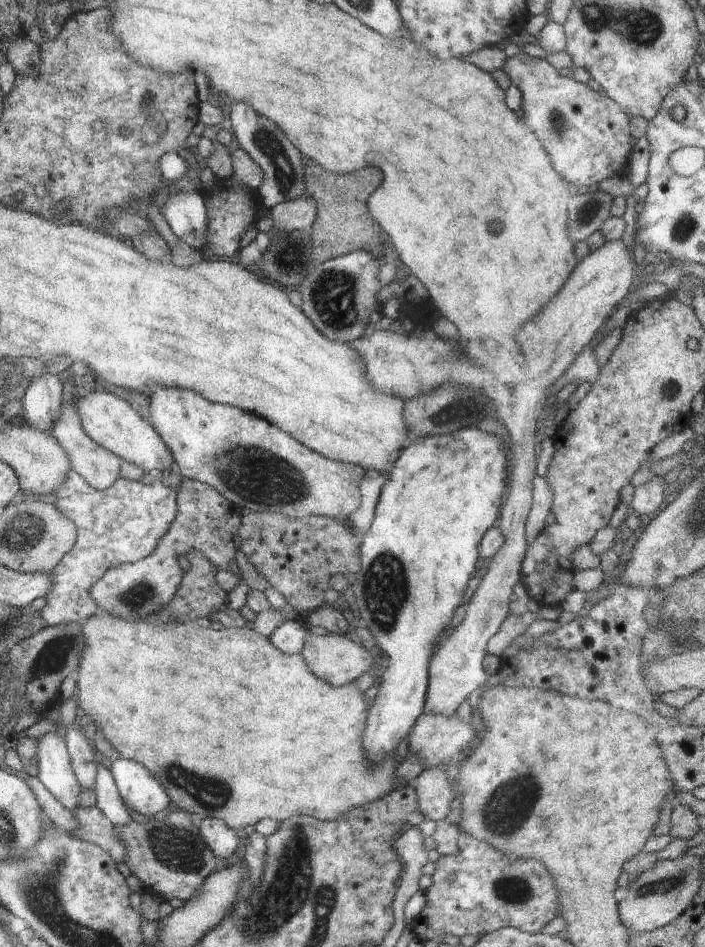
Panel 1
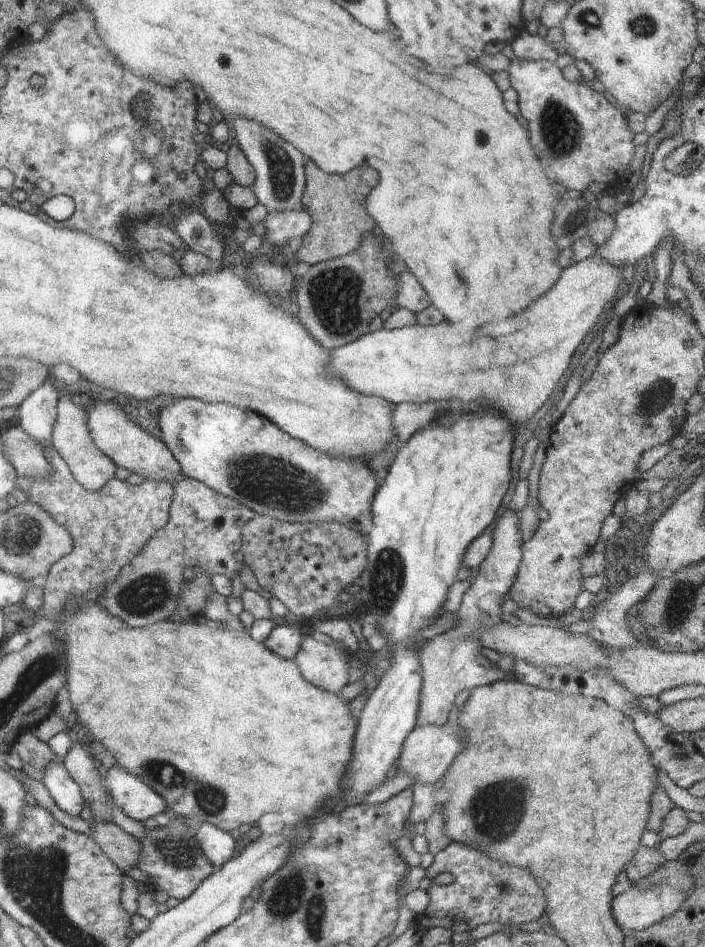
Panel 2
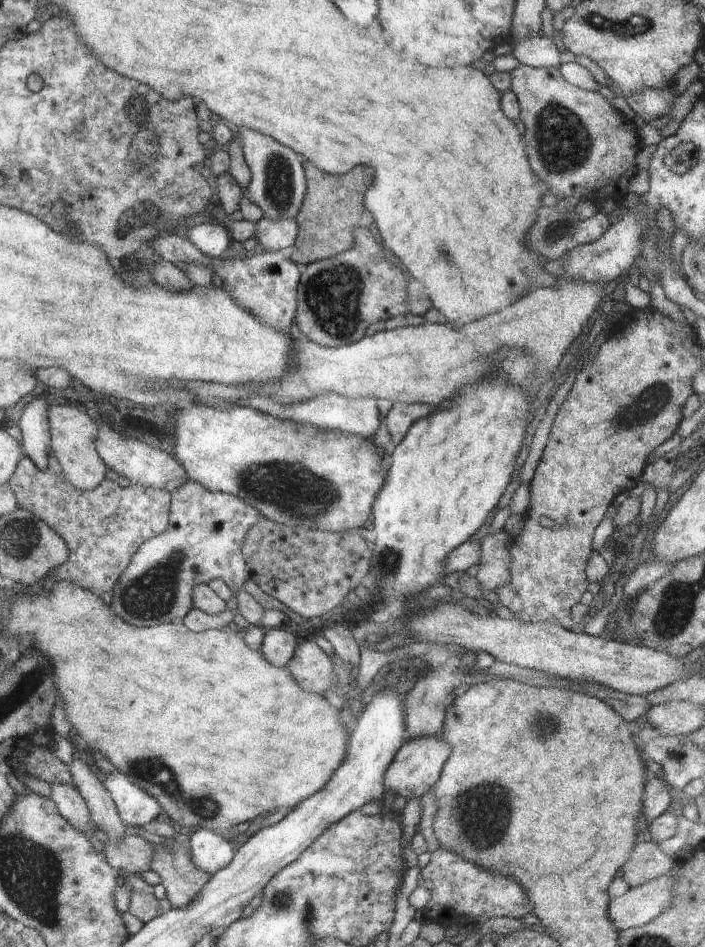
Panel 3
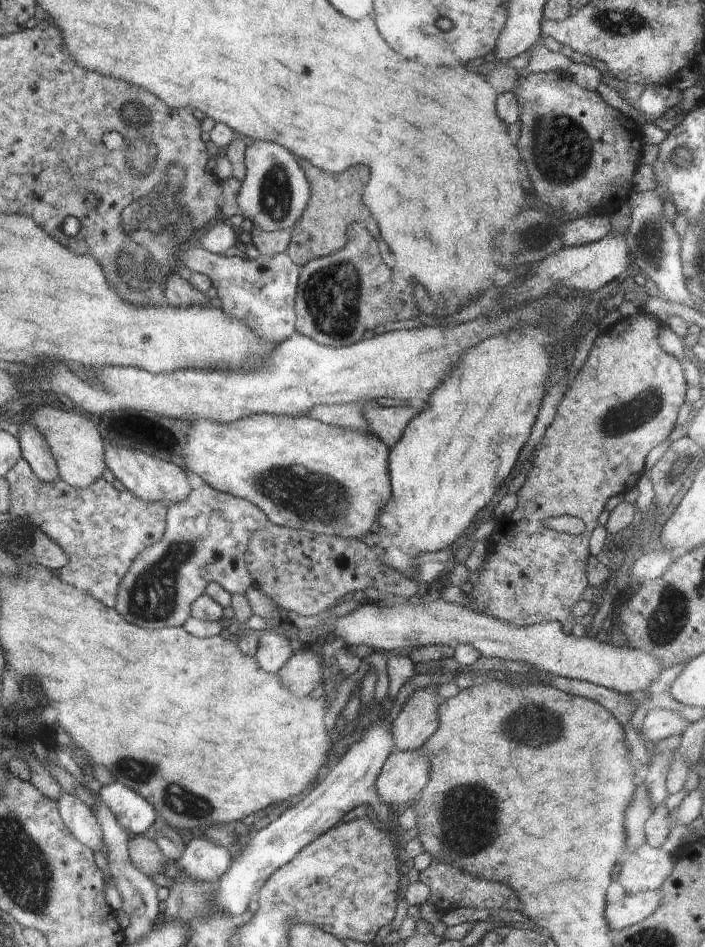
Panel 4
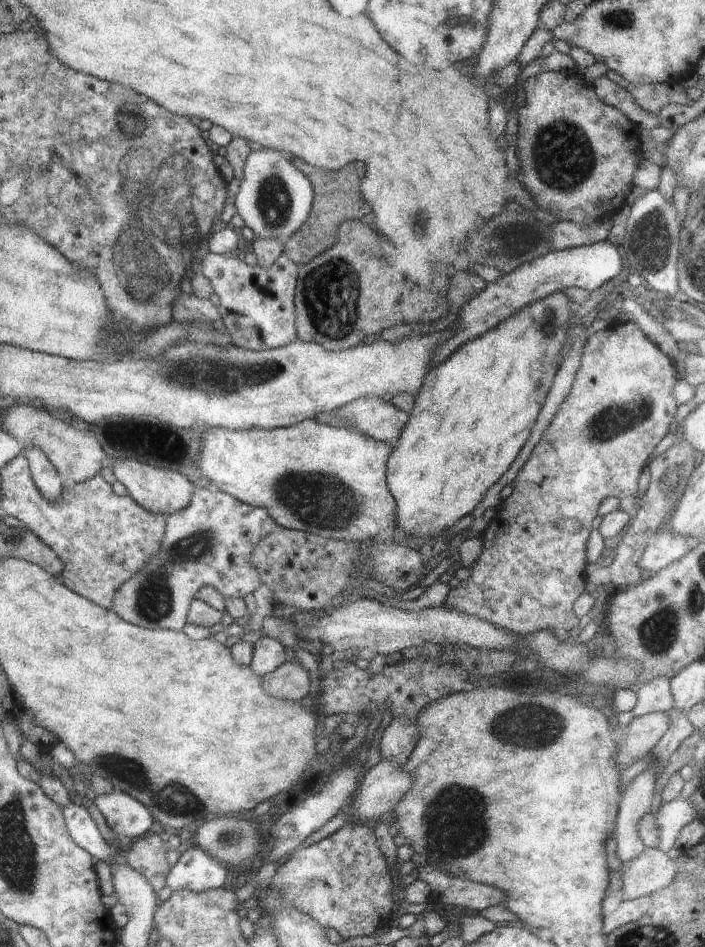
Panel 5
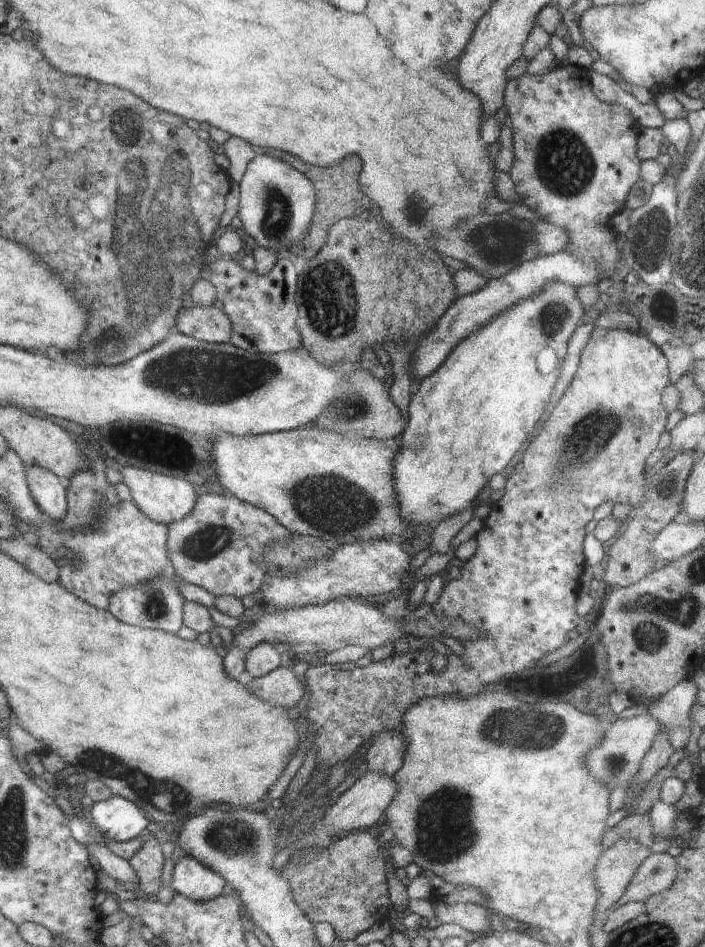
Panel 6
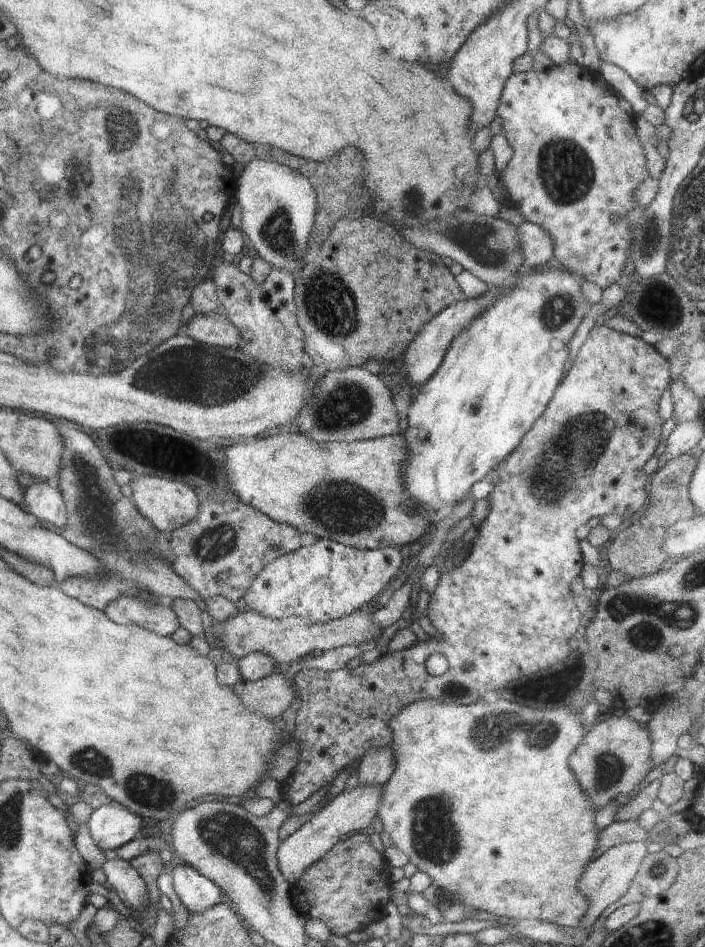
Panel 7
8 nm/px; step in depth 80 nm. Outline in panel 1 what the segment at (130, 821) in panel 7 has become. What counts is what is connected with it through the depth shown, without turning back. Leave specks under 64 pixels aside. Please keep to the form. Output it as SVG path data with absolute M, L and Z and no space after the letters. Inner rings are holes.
M119 757L110 772L126 807L144 815L170 809L171 798L164 787L136 761Z

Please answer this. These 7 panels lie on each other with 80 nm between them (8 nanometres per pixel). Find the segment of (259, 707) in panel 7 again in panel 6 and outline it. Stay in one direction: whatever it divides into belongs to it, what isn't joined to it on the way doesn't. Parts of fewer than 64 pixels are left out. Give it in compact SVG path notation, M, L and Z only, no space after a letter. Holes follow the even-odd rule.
M283 666L272 670L264 677L252 678L245 682L245 686L256 698L288 709L296 707L305 692L298 668L290 669Z

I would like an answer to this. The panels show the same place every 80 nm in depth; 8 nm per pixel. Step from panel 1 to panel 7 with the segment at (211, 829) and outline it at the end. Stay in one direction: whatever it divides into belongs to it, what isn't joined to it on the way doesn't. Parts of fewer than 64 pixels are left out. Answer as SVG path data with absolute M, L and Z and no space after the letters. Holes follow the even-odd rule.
M175 861L170 867L170 874L174 879L174 892L178 894L187 912L200 914L221 902L222 890L216 886L216 882L208 880L183 861Z

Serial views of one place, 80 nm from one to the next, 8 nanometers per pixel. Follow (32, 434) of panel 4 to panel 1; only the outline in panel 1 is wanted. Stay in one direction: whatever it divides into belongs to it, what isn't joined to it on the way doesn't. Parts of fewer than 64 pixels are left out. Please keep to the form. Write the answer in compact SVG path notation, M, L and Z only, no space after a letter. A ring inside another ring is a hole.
M40 375L27 386L21 401L21 415L29 426L50 433L63 405L63 386L58 376Z

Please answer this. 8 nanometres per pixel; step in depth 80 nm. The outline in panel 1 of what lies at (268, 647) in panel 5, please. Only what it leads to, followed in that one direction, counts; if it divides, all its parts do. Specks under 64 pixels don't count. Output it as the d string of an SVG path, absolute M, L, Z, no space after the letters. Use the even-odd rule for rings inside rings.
M292 615L286 622L272 632L268 640L280 651L287 655L297 655L303 649L308 628Z

